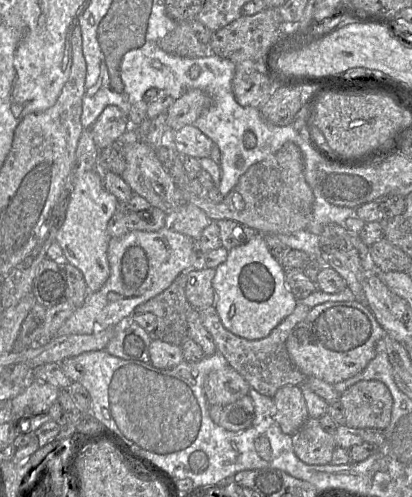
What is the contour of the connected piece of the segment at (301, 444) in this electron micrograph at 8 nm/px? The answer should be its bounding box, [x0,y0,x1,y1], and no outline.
[292,418,337,465]

